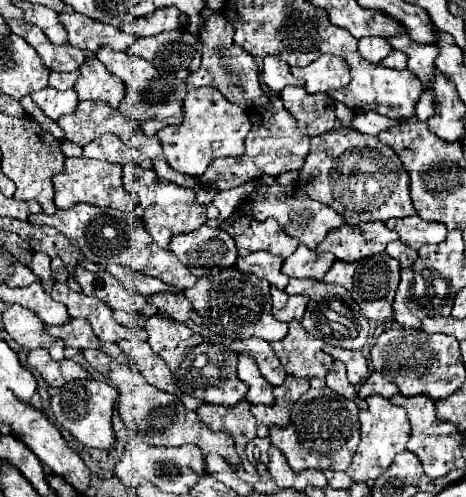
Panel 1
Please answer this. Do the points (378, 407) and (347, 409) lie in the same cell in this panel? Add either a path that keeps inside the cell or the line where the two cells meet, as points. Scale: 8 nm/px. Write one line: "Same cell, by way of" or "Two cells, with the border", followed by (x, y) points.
Two cells, with the border (345, 471), (351, 465), (351, 460), (353, 459), (353, 456), (355, 455), (355, 452), (357, 451), (360, 442), (360, 422), (358, 417), (360, 410)

